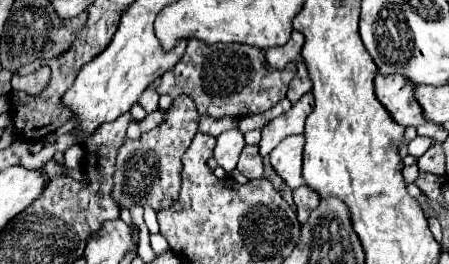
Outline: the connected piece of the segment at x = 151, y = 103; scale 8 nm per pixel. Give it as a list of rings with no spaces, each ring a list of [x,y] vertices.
[[[149,86],[141,98],[139,98],[139,104],[145,108],[145,112],[155,112],[159,108],[159,94],[155,92],[153,86]]]

